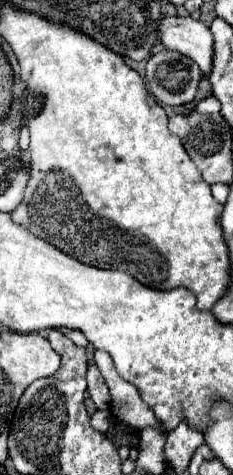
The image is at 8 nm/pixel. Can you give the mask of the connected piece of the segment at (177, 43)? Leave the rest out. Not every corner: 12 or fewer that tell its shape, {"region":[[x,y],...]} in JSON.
{"region":[[164,16],[158,36],[168,50],[210,74],[214,40],[204,22]]}

